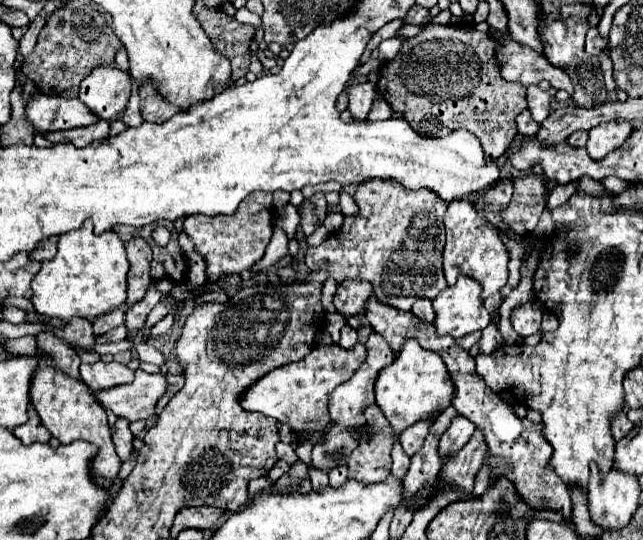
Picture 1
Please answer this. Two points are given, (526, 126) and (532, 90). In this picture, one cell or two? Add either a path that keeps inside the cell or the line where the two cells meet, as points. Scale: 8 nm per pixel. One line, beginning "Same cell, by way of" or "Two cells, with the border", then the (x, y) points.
Two cells, with the border (527, 108), (531, 112), (532, 118), (537, 123), (540, 124)

